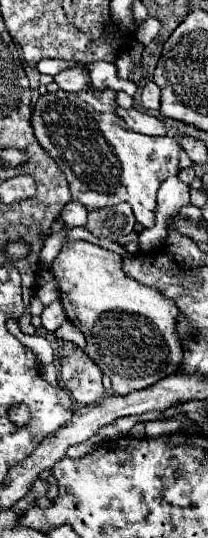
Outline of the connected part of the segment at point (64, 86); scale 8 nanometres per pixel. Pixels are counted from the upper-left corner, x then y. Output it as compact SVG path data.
M69 68L69 70L63 70L59 72L55 78L57 86L61 90L69 90L69 92L81 92L81 90L87 90L89 86L89 76L83 68Z

